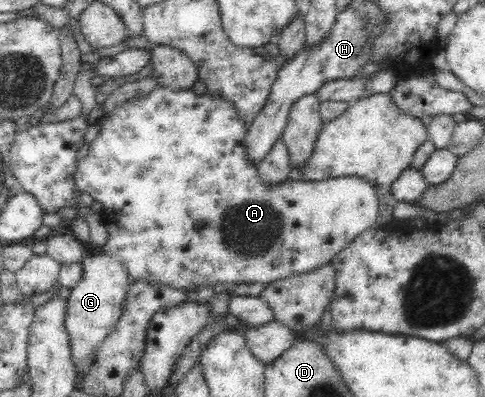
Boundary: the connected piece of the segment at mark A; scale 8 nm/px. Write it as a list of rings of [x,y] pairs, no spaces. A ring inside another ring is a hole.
[[[157,85],[144,96],[133,96],[117,104],[100,121],[100,130],[89,144],[88,156],[77,164],[74,181],[80,192],[86,191],[94,201],[102,205],[103,213],[100,215],[100,220],[108,230],[108,238],[100,250],[106,256],[114,256],[118,259],[118,262],[127,270],[130,283],[149,282],[178,291],[198,291],[203,287],[213,288],[218,282],[227,285],[260,282],[267,285],[278,279],[288,278],[294,274],[304,274],[330,263],[332,258],[344,250],[354,238],[362,235],[366,230],[377,227],[380,214],[378,211],[380,191],[362,178],[342,176],[320,181],[284,180],[274,186],[263,182],[257,164],[249,158],[246,151],[248,123],[240,117],[240,113],[234,108],[234,103],[226,97],[214,95],[208,91],[196,94],[191,88],[174,89],[174,87]]]

